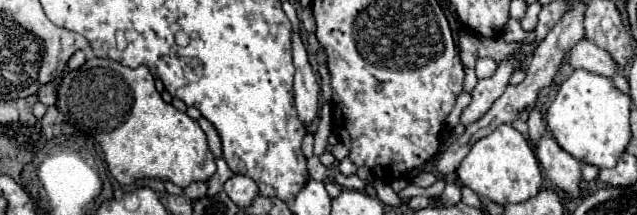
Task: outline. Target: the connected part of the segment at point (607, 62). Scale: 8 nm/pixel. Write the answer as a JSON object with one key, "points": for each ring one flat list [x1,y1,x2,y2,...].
{"points":[[585,38,579,40,571,52,569,52,569,66,571,68,583,68,601,76,615,76,619,70,615,70,615,62,611,62,611,58,607,58,607,54,603,54,603,50,599,50,599,46,595,46,593,42,587,42]]}

